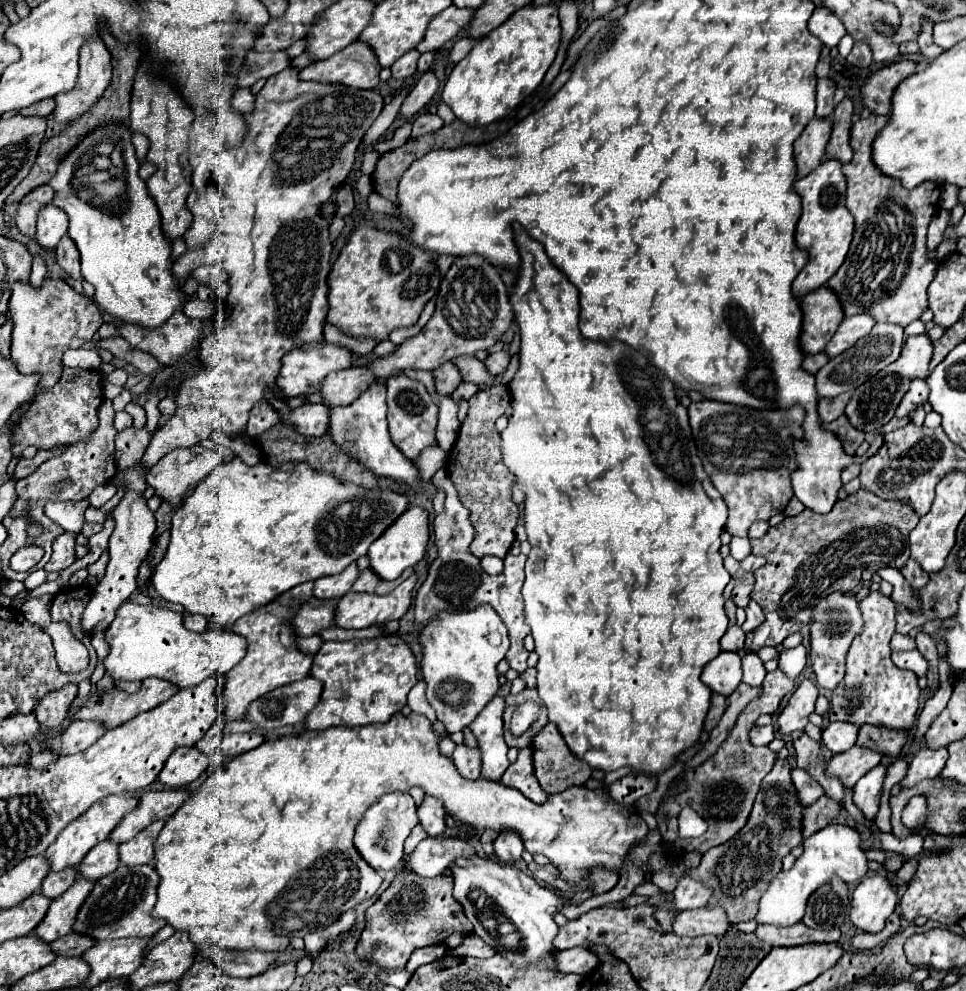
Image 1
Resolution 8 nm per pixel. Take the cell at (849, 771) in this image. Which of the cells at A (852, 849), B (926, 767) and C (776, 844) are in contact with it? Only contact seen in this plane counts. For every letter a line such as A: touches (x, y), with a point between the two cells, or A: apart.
A: apart
B: apart
C: apart

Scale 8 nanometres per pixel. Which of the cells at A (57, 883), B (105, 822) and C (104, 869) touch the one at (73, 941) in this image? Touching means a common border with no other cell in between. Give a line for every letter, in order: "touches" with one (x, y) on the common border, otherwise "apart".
A: apart
B: apart
C: apart

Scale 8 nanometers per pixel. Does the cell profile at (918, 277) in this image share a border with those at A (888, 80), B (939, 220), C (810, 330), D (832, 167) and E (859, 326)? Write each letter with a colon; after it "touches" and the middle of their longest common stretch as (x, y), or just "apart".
A: touches (879, 114)
B: touches (927, 228)
C: touches (838, 298)
D: touches (854, 223)
E: touches (866, 312)

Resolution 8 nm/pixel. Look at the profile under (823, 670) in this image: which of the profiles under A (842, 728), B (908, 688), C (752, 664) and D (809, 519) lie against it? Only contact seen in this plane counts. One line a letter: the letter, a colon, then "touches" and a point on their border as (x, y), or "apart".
A: apart
B: touches (849, 646)
C: apart
D: touches (823, 599)

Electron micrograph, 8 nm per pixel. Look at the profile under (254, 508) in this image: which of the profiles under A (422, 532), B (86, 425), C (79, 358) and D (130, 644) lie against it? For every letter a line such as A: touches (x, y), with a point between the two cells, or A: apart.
A: touches (385, 528)
B: apart
C: apart
D: touches (222, 627)

